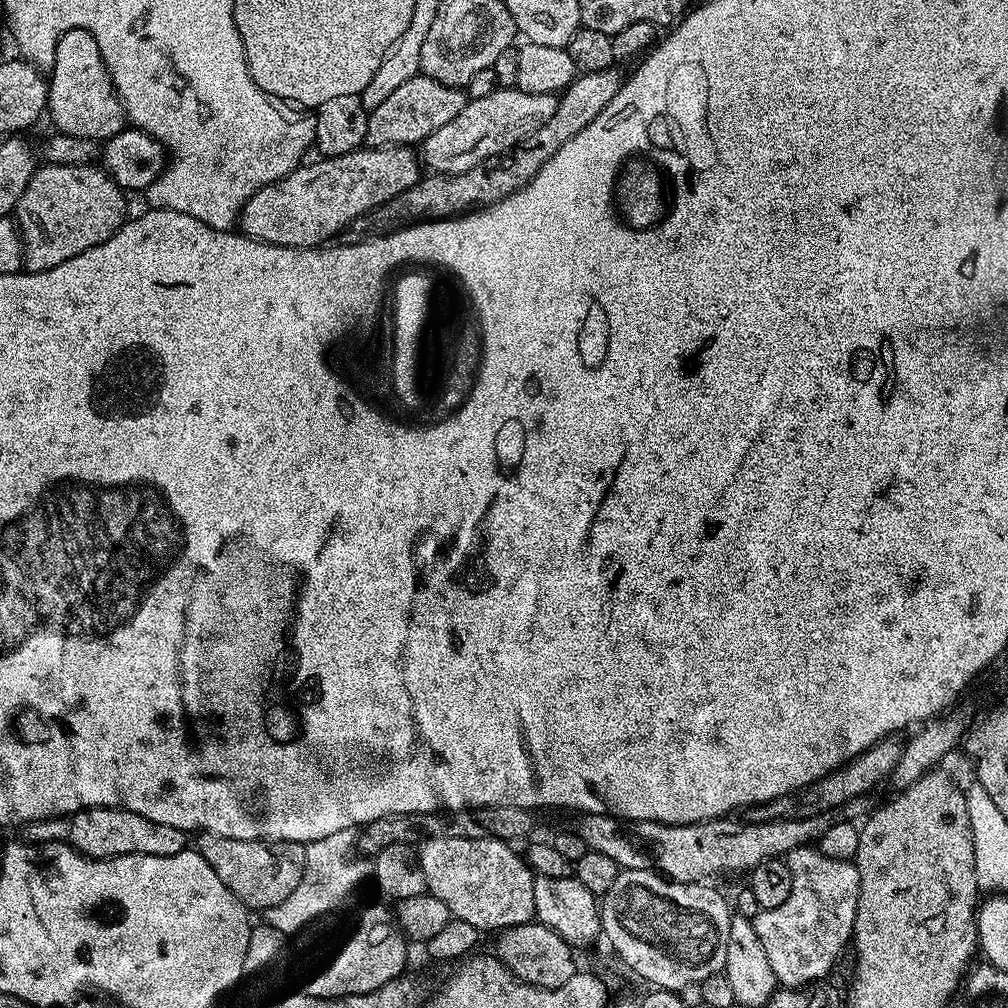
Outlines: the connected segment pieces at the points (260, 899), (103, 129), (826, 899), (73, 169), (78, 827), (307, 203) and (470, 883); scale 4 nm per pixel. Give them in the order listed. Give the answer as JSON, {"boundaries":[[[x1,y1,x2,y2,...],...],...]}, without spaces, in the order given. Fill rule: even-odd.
{"boundaries":[[[201,832,195,837,194,851,218,874,218,882,226,886,230,894,243,902,249,910,263,910,270,906,278,906,302,882,302,874,306,870,306,847,289,840,239,840,238,838,222,838,222,834]],[[81,28,62,34,56,68,60,72,60,80,51,81,46,109,47,119,52,119,56,132,103,142,124,131,126,113,116,96,112,79,98,50,98,42,94,42,94,34]],[[819,847,796,848,787,857,790,878,794,883,790,898,777,908,757,911,751,917,758,942,766,950,770,970,774,970,777,985,786,988,804,988,823,981,840,960,849,945,858,910,860,879,851,860,826,858]],[[44,164,33,172,22,198,14,209,14,219,24,245,24,268,30,272,54,270,82,250,106,242,126,222,125,189,119,188,103,167,92,164,58,166]],[[83,808,71,817,72,825,67,843,78,849,83,856,95,860,114,860,126,854,146,854,147,856,169,856,185,851,190,844,189,833,183,832,178,826,166,826,166,822,158,822,150,818,142,818,142,814,134,814,125,808]],[[361,146,339,154,328,154,316,158,313,164,301,163,290,175,282,177,276,184,267,184,257,190,244,203,238,221,243,235,267,244,290,246,291,248,314,248,331,241,354,223,359,216,374,211,378,206,390,202,402,190,410,190,422,175,422,160,411,147,373,148]],[[450,834,432,836,424,845,419,845,418,855,422,874,426,874,428,892,434,898,442,898,451,910,453,917,481,930,496,928,503,930,519,924,533,923,534,910,534,873,528,867,525,857,515,852,511,843,486,838,454,838]]]}

